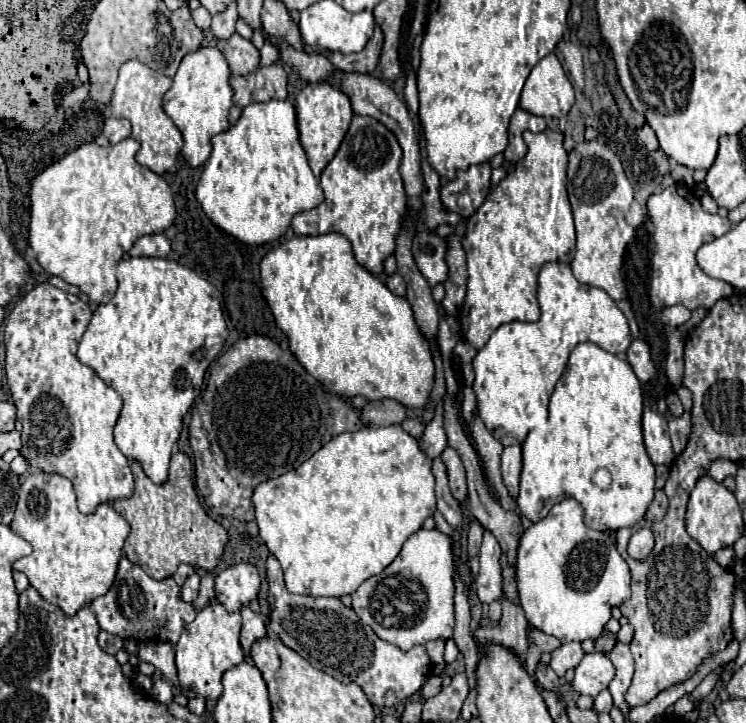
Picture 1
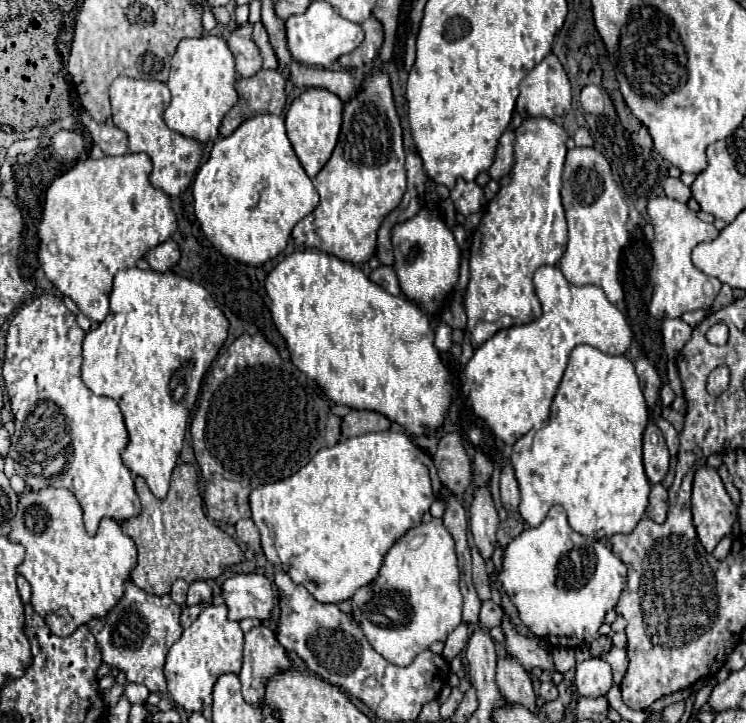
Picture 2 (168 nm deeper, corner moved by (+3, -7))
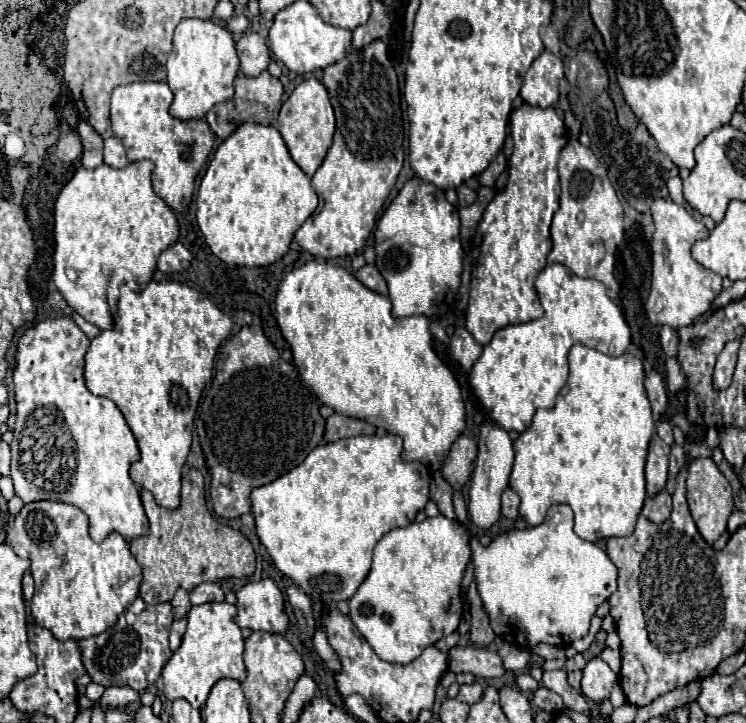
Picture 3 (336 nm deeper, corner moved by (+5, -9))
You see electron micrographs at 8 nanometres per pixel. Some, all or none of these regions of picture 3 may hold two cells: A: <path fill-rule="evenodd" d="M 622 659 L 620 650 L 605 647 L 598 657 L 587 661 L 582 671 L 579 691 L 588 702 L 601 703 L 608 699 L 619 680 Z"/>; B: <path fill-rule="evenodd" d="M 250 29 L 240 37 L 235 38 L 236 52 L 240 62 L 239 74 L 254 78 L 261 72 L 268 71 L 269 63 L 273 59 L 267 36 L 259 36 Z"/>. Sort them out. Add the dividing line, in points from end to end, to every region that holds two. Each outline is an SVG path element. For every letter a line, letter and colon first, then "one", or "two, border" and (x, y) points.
A: two, border (597, 657), (600, 657), (617, 675)
B: one

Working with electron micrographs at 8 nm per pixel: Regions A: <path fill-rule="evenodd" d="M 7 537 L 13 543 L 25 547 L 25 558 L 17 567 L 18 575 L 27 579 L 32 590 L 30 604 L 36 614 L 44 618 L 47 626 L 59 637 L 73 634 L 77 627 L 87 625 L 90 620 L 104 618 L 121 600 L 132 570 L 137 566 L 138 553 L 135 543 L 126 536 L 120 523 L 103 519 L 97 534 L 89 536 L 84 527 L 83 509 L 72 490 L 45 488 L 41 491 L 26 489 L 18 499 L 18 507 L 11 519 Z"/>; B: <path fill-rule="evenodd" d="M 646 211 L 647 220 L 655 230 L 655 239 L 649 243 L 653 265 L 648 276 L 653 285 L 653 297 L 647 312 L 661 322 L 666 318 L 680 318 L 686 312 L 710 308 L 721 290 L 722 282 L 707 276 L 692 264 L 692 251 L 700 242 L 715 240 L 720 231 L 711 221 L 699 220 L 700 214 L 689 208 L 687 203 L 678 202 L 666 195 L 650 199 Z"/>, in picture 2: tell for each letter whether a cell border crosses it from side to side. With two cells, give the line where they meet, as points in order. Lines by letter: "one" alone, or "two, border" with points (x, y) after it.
A: one
B: one

